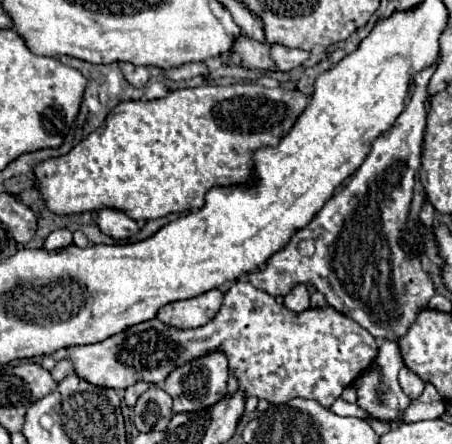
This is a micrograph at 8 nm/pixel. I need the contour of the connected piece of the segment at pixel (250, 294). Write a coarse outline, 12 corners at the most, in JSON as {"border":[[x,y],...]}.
{"border":[[239,279],[217,317],[69,347],[79,379],[163,385],[213,349],[245,397],[331,407],[379,351],[333,307]]}

